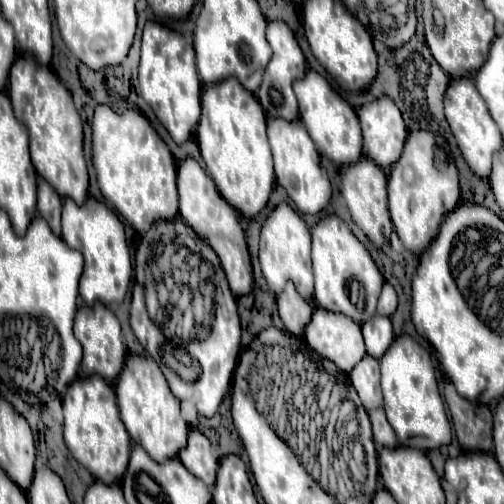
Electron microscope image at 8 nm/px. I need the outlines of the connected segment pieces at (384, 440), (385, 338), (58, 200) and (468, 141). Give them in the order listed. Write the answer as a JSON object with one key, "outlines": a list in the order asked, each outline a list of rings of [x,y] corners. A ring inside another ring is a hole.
{"outlines":[[[[372,409],[370,421],[374,431],[374,441],[378,447],[396,447],[396,433],[392,433],[392,425],[388,425],[388,419],[384,417],[384,409]]],[[[374,315],[372,321],[366,321],[362,325],[362,335],[366,341],[368,355],[380,359],[386,353],[386,349],[390,347],[390,343],[394,341],[394,329],[392,329],[390,317]]],[[[38,179],[38,213],[50,223],[52,231],[60,235],[60,209],[64,199],[48,185],[48,181]]],[[[458,77],[452,79],[448,85],[448,93],[444,95],[444,109],[446,109],[446,121],[456,137],[456,143],[470,165],[470,169],[480,177],[490,177],[492,171],[492,157],[502,147],[502,137],[492,121],[492,115],[488,113],[486,101],[480,97],[474,81],[470,77]]]]}

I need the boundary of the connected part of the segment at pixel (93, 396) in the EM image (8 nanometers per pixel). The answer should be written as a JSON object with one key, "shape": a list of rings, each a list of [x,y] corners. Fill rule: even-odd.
{"shape":[[[102,377],[76,379],[72,381],[72,385],[68,385],[64,393],[62,409],[64,409],[64,441],[74,459],[80,465],[84,465],[98,481],[104,481],[106,485],[118,483],[124,475],[124,469],[128,467],[130,437],[128,431],[124,429],[124,423],[120,421],[114,387]]]}

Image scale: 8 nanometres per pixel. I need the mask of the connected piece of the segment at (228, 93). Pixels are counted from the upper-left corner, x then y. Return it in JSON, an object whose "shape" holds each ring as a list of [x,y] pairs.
{"shape":[[[228,77],[216,85],[208,85],[202,93],[202,117],[198,123],[196,139],[208,169],[220,195],[238,209],[244,217],[256,217],[268,203],[274,189],[272,151],[266,137],[266,115],[262,105],[248,89]]]}

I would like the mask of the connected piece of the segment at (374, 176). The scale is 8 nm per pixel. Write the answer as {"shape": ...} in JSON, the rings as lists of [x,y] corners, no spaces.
{"shape":[[[362,157],[356,165],[348,165],[348,169],[342,171],[340,191],[346,199],[346,205],[352,213],[352,219],[358,223],[358,227],[368,235],[368,239],[376,247],[382,247],[392,233],[386,185],[388,185],[388,179],[386,179],[384,169],[380,169],[380,165],[372,165],[372,161],[368,161],[368,157]]]}

